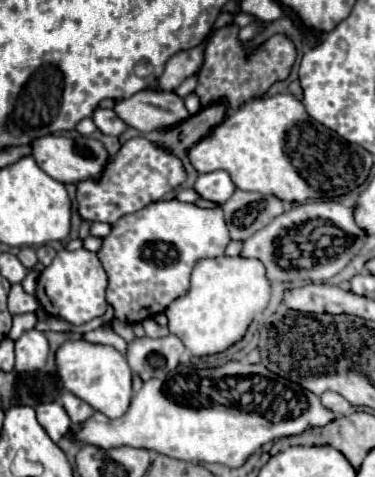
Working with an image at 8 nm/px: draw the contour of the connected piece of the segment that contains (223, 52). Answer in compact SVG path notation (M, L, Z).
M229 24L217 30L207 44L205 64L195 88L195 94L199 96L203 106L207 106L207 102L219 102L225 98L225 102L229 102L229 108L235 110L241 106L241 102L263 96L275 80L285 80L289 76L289 70L295 62L295 48L291 42L287 42L287 38L271 38L263 54L255 54L255 58L243 58L243 48L237 40L237 32L239 26Z

